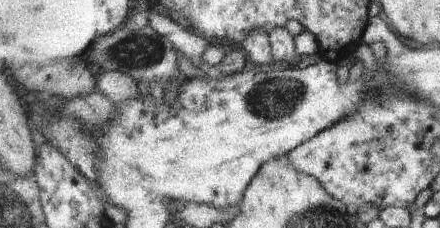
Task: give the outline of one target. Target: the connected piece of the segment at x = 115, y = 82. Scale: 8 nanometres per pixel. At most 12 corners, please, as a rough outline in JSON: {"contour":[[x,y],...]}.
{"contour":[[97,70],[99,89],[116,104],[137,99],[139,85],[119,70]]}

